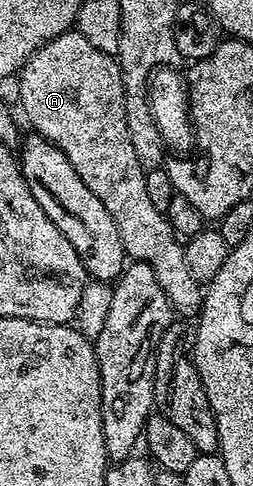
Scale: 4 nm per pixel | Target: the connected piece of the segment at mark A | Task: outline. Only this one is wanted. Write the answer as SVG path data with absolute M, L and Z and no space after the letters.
M72 28L40 48L23 65L17 81L19 102L23 105L24 116L35 129L32 131L65 152L65 160L69 160L77 176L85 180L85 188L89 188L89 192L93 192L93 196L105 204L105 212L113 216L113 224L117 224L117 232L121 232L124 255L153 268L157 284L161 284L172 311L179 313L180 310L183 314L194 315L202 307L205 290L200 282L193 280L193 272L189 272L189 264L185 264L184 243L167 223L167 215L157 212L149 201L145 189L145 171L137 160L137 152L133 152L133 140L129 140L129 124L125 120L125 88L118 61L112 55L101 52L101 48L93 48L85 36Z

